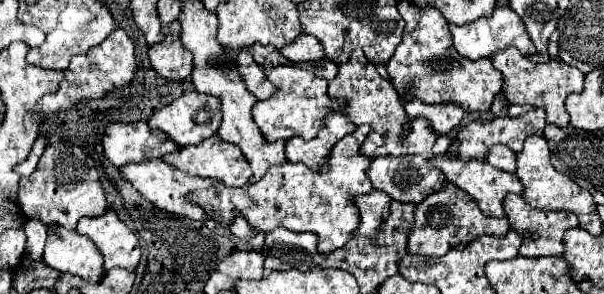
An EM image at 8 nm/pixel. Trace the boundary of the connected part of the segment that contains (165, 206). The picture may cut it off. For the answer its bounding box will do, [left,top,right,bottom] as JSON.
[120,160,216,220]

